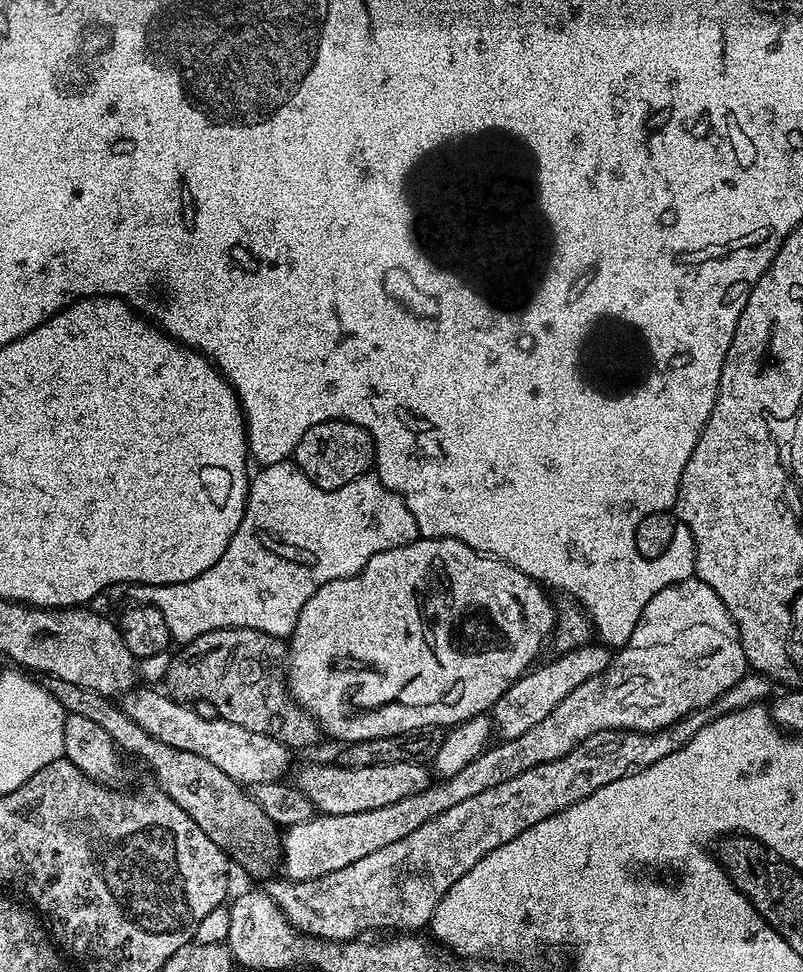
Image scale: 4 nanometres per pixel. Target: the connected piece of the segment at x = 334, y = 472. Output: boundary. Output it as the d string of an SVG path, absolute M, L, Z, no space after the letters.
M327 420L310 426L298 442L294 453L294 463L322 490L338 490L346 482L365 475L373 467L376 448L372 445L372 436L362 426L345 420Z

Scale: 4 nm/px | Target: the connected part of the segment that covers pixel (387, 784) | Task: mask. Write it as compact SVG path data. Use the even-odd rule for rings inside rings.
M394 762L382 766L362 766L361 768L341 768L339 763L308 764L294 781L305 798L312 803L317 813L333 816L334 814L358 814L362 810L378 810L390 806L390 802L399 802L402 798L414 795L429 787L429 769L422 764Z

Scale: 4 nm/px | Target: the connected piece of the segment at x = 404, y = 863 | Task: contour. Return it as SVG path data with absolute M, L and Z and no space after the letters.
M749 674L707 708L691 712L661 732L602 730L592 734L576 744L570 754L526 770L510 778L510 782L502 782L502 786L482 790L482 794L474 794L474 798L466 798L466 802L458 802L458 806L450 806L450 810L442 810L438 818L430 818L430 822L418 826L414 834L406 834L406 838L391 846L382 846L382 850L374 850L374 854L366 854L366 858L342 866L342 870L334 870L316 880L291 881L284 892L288 901L282 904L282 911L297 933L315 936L317 940L347 942L372 934L368 932L412 934L427 929L446 890L450 890L466 870L486 858L490 850L498 850L498 846L510 842L510 838L518 838L522 830L530 830L530 826L590 798L590 794L602 790L602 786L638 774L646 770L646 766L654 766L654 762L666 758L666 754L682 750L710 721L723 718L727 712L767 701L771 688L774 684L768 677Z

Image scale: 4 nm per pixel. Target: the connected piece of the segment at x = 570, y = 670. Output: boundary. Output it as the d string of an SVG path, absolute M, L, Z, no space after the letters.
M600 642L582 644L579 648L561 651L559 655L557 660L552 660L549 664L542 665L541 668L533 667L523 676L519 676L505 690L502 698L498 698L496 705L490 709L495 731L497 733L500 731L504 740L518 738L522 734L526 734L526 730L530 730L530 726L538 726L538 722L542 722L542 718L546 718L546 714L550 714L550 710L554 710L558 706L558 702L562 702L562 698L566 698L566 694L578 690L578 686L582 686L582 682L602 675L610 663L609 649Z

